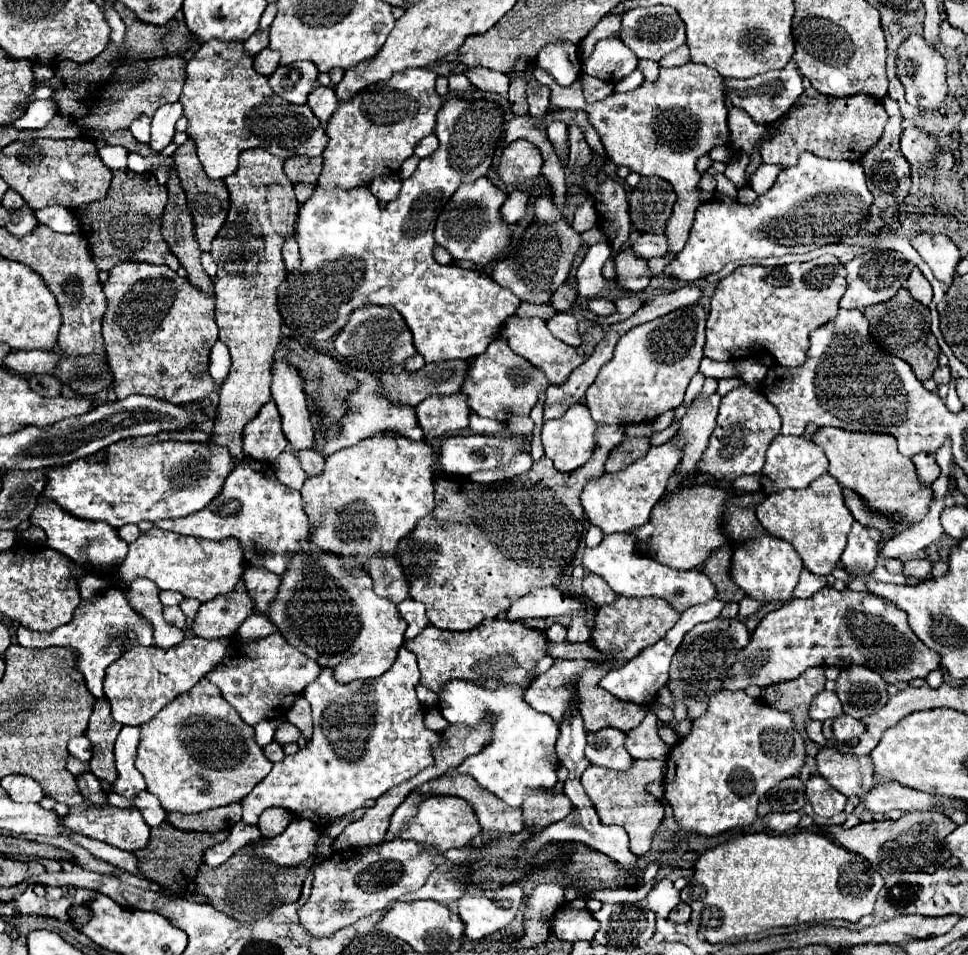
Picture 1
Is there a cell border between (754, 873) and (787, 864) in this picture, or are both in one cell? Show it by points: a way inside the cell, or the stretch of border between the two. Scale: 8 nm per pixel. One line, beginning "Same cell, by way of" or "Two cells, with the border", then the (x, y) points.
Same cell, by way of (771, 871)

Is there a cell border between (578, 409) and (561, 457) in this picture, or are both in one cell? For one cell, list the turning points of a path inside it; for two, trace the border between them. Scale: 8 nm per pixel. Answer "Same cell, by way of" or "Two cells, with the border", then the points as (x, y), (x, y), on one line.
Same cell, by way of (564, 451)

